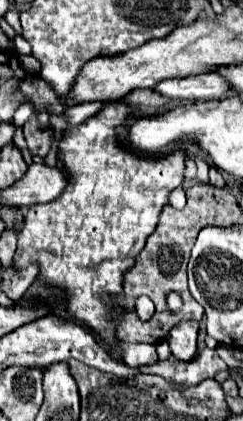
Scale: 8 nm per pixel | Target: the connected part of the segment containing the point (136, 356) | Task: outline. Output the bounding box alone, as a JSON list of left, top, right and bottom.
[120,343,158,369]

